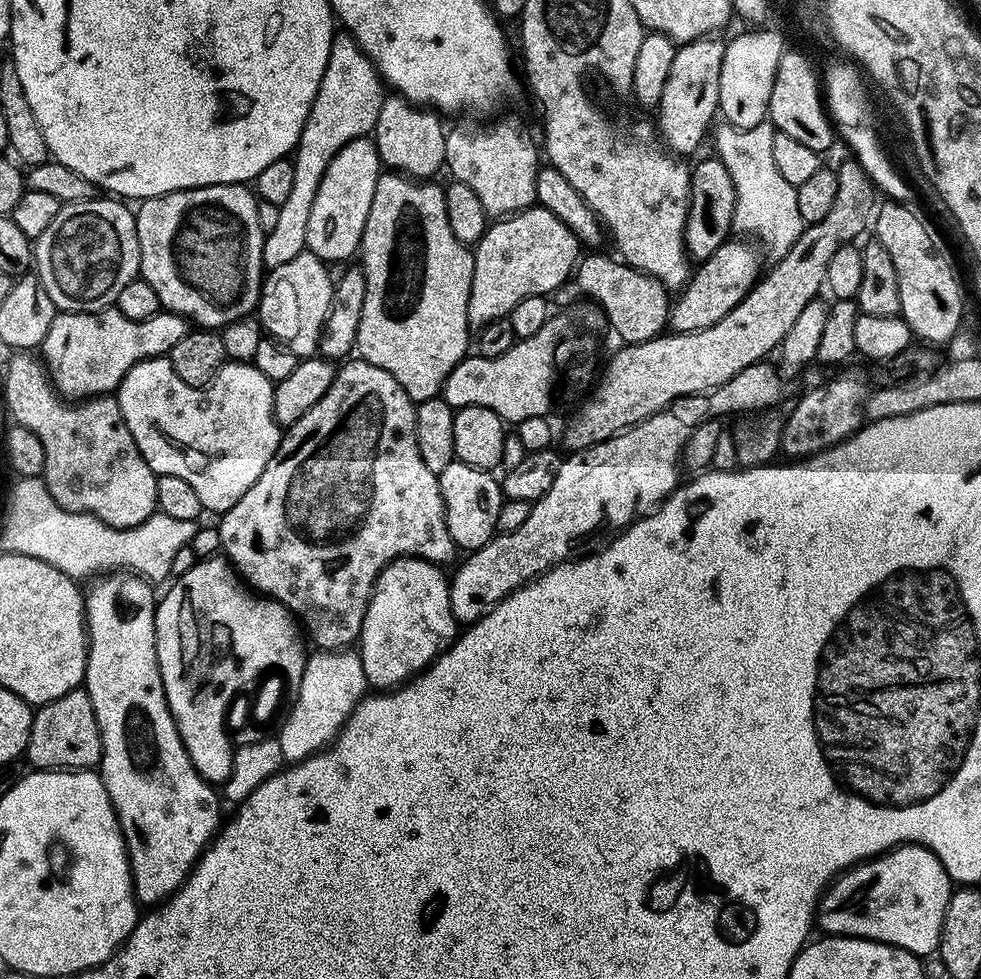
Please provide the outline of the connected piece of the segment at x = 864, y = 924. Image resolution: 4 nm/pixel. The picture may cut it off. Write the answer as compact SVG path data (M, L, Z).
M902 844L839 873L821 895L814 912L814 920L818 928L820 924L819 931L829 936L857 936L928 958L931 952L933 955L940 947L944 911L953 895L953 881L944 873L940 859L929 848L923 848L920 844Z

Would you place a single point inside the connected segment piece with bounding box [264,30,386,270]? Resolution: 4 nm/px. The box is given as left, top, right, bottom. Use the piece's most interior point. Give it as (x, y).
(345, 109)

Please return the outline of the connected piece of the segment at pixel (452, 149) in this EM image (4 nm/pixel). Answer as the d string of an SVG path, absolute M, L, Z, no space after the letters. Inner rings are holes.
M504 120L501 124L488 124L485 128L456 128L449 131L446 135L446 158L444 159L447 171L452 171L450 174L452 180L458 182L466 182L466 186L470 186L470 190L474 190L474 194L478 194L479 201L482 202L482 206L485 211L488 212L489 217L503 218L505 216L511 216L513 212L523 212L524 209L533 207L536 204L536 173L538 171L538 163L536 164L536 152L538 156L538 146L532 142L531 138L524 133L524 128L516 120Z

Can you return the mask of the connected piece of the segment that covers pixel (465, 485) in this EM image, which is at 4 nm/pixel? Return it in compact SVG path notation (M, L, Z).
M459 459L452 460L450 466L446 466L446 470L438 475L446 514L446 530L450 530L450 538L456 543L457 549L470 553L486 546L486 542L497 535L498 510L502 510L505 502L501 481L497 477L495 480L489 469L475 468Z

